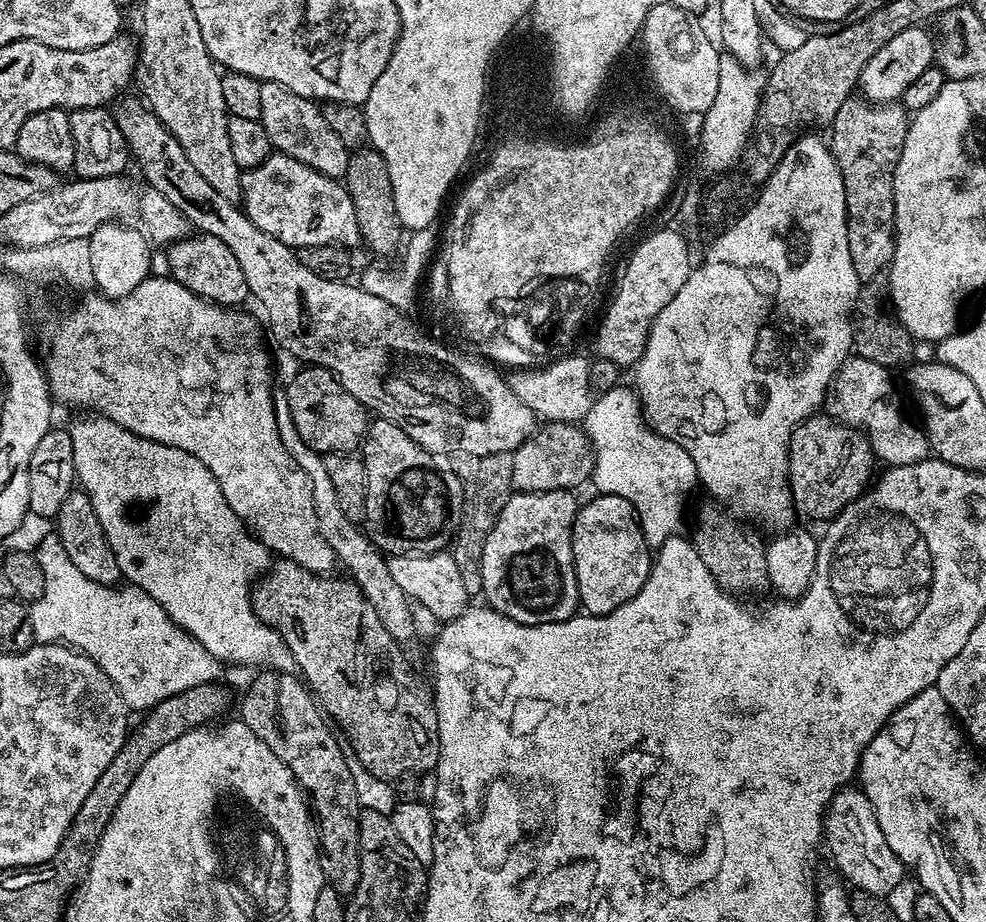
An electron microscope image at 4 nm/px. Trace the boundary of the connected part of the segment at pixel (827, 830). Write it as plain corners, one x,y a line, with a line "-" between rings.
850,786
839,789
832,796
824,817
824,842
826,848
828,844
835,864
845,877
842,878
847,883
852,882
855,889
883,897
891,895
890,892
897,888
906,875
906,869
886,842
886,836
878,826
877,816
864,792

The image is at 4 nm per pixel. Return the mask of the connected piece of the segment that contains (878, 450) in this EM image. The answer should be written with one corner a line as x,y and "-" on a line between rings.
850,354
828,384
823,407
833,420
861,432
881,463
886,462
889,467
914,465
927,459
930,452
928,438
917,423
912,424
902,414
890,376
889,369

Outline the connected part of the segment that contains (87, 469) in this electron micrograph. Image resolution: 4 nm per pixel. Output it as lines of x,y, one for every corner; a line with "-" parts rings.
111,420
108,424
80,424
76,428
76,449
74,450
74,470
79,487
90,498
94,506
94,514
98,514
98,522
102,522
102,530
110,542
110,550
114,550
114,558
120,567
120,575
129,585
140,587
156,599
164,608
169,618
175,621
180,628
191,634
197,642
216,660
221,662
250,662
258,664
257,667
271,671
284,671
293,673
296,668
296,659
290,654
290,648
286,646
284,637
279,631
262,623
257,614
252,599
252,582
259,581
267,573
270,567
270,553
261,540
256,539
246,527
244,521
230,510
214,474
194,454
186,454
186,450
178,450
174,446
159,444
153,440
142,438
130,430
126,430
120,424

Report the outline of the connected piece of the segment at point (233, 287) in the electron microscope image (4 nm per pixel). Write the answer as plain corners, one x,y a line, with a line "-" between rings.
189,234
183,240
175,240
167,245
166,252
167,275
186,286
186,290
221,306
240,306
244,299
249,299
246,277
242,275
242,266
238,266
238,258
234,258
233,252
223,242
218,242
218,238

